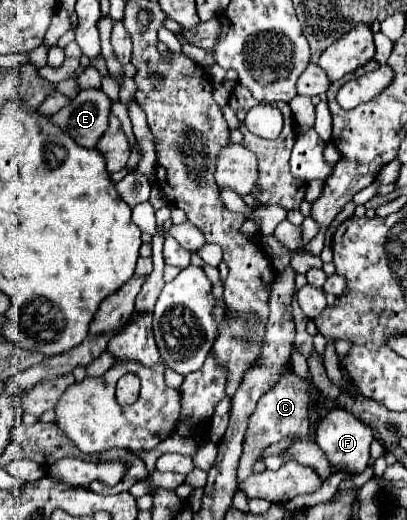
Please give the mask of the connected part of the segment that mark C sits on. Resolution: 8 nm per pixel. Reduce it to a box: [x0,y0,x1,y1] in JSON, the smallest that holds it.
[237,372,311,480]

